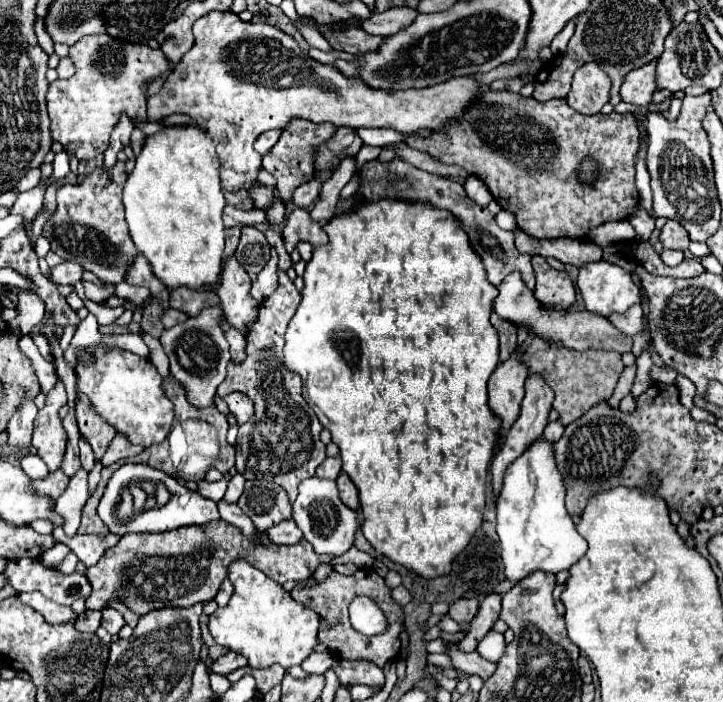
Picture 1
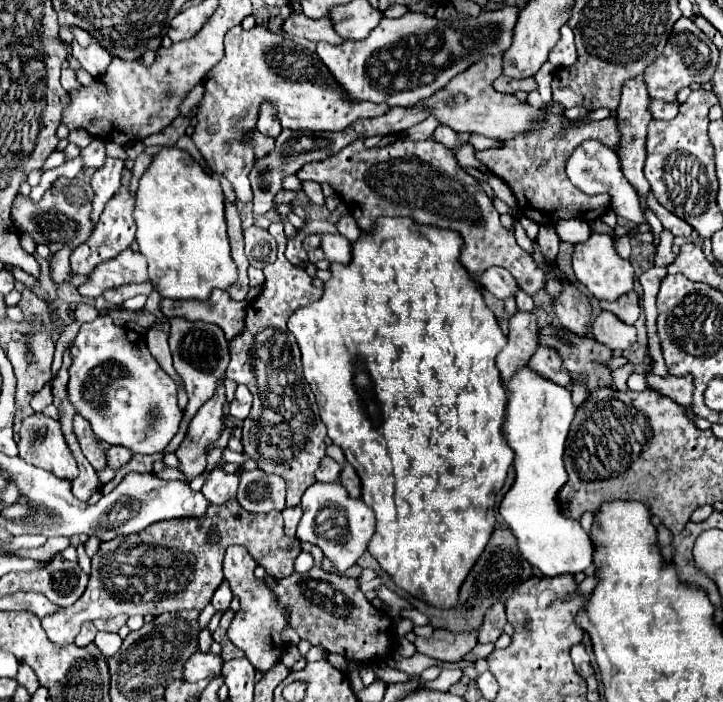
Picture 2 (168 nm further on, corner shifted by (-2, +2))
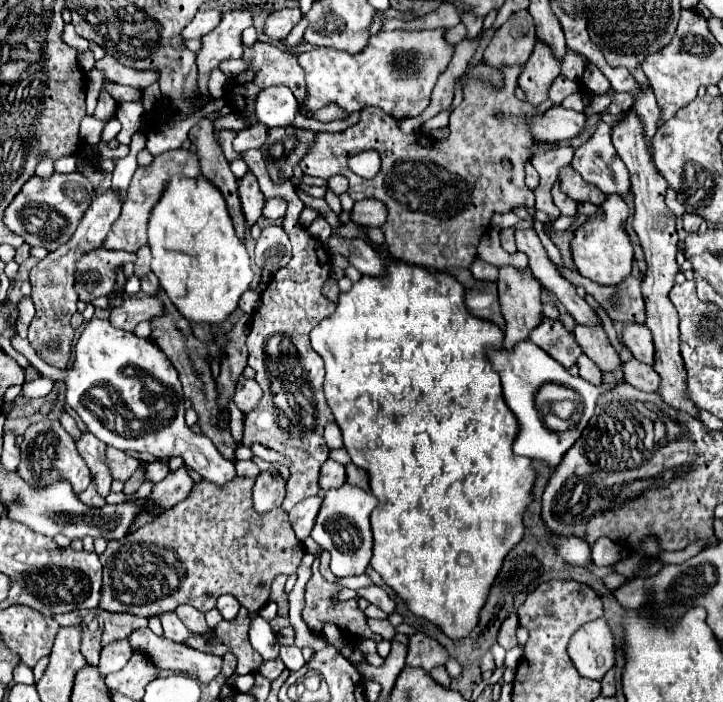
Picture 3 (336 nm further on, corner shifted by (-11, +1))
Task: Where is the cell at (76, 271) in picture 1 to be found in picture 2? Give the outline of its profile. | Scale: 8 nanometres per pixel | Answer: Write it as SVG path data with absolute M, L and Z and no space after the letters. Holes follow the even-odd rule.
M119 188L117 194L107 202L97 226L95 226L95 232L91 234L91 238L77 246L73 252L71 252L71 272L73 274L81 274L81 276L89 276L91 270L95 270L95 266L99 266L101 262L117 256L119 252L123 252L125 248L129 248L129 244L133 242L135 238L135 222L133 222L133 202L135 202L135 196L127 190L127 188Z

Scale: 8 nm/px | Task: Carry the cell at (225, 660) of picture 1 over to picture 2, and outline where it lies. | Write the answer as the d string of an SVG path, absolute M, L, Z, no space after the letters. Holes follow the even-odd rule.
M197 652L185 664L183 676L185 676L187 682L199 682L199 680L205 680L205 678L219 676L221 668L223 668L221 654L213 654L213 652L201 654L201 652Z

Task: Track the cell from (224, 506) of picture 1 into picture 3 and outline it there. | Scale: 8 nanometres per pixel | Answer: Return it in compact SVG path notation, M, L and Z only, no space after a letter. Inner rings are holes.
M92 319L86 323L76 343L74 367L70 371L62 371L60 381L66 383L66 403L80 415L88 431L96 435L102 443L116 447L120 451L152 453L158 459L180 455L186 465L198 471L204 479L218 485L232 481L236 477L234 463L224 459L206 435L192 433L184 423L184 397L178 371L174 369L170 359L160 351L160 347L150 339L140 339L130 331L116 329L110 325L110 321Z

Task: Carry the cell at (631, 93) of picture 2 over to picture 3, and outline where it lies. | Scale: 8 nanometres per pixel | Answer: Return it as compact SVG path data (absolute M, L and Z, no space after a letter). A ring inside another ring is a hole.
M634 111L628 113L626 119L614 125L612 129L612 143L620 155L620 159L626 163L630 171L630 183L632 183L632 193L634 193L634 219L632 227L640 239L640 245L644 249L644 259L648 263L646 275L642 279L642 293L646 301L646 327L654 335L654 347L656 347L656 363L654 371L660 375L660 387L658 395L668 403L670 407L682 409L690 413L692 417L698 417L700 409L696 403L692 403L688 395L688 385L686 385L686 371L684 371L684 361L680 355L680 331L678 331L678 313L674 305L668 299L668 293L674 285L674 277L678 273L678 263L676 263L676 253L678 253L678 235L676 235L676 215L666 207L664 203L664 193L666 193L666 179L656 171L648 145L644 141L644 129L640 119L636 117Z

